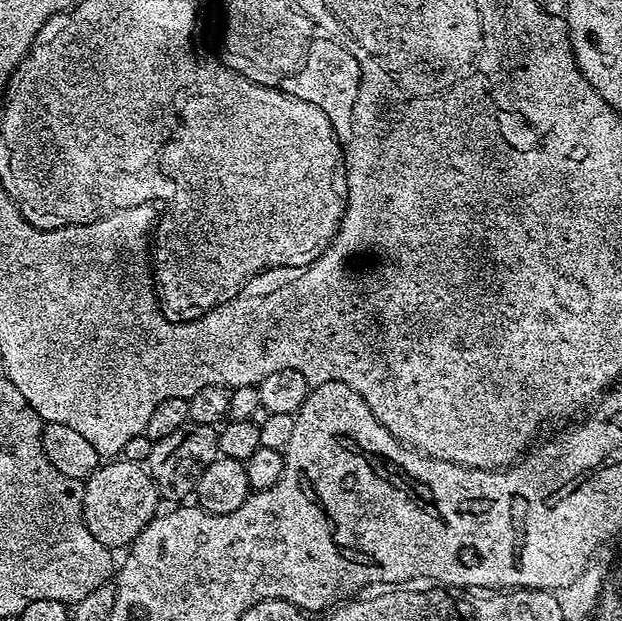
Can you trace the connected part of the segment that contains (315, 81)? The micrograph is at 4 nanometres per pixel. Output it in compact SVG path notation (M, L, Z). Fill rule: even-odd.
M326 36L312 37L303 70L299 70L299 78L291 78L291 82L287 82L287 90L295 90L299 98L307 98L307 102L323 106L323 110L327 110L327 118L335 122L335 130L339 130L339 139L346 139L351 133L351 113L359 91L359 69L353 56L349 56L341 44Z

